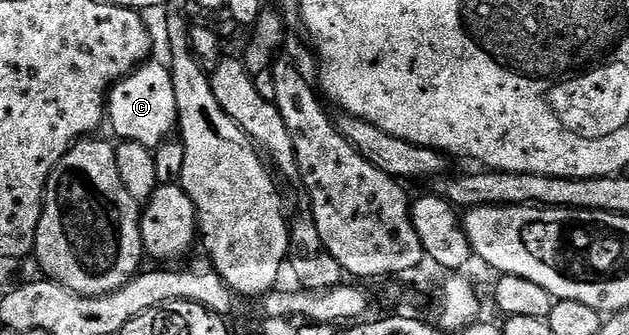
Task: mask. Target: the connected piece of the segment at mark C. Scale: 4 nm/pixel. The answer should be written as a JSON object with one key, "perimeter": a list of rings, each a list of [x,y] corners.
{"perimeter":[[[146,62],[140,68],[133,69],[129,75],[122,76],[107,93],[107,124],[113,127],[114,134],[118,136],[116,139],[121,142],[130,140],[150,150],[160,148],[179,128],[173,73],[166,65],[164,68],[161,64],[153,63]]]}

